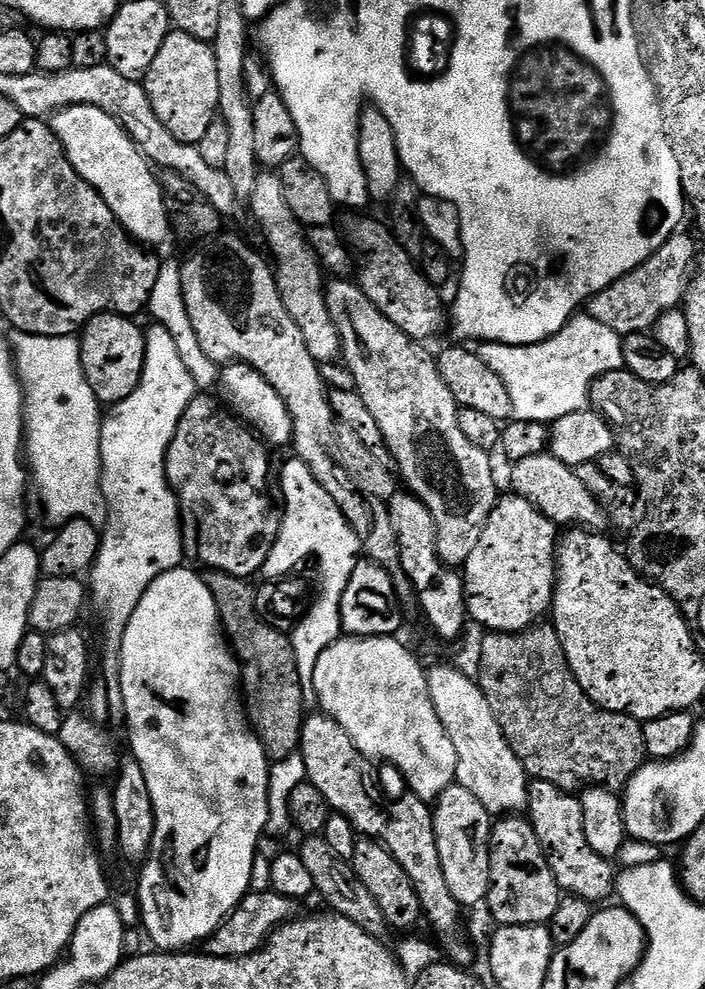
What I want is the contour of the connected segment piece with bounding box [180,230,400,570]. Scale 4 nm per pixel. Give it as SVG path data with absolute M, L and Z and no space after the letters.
M227 230L221 231L219 234L213 235L211 238L205 239L188 257L183 257L180 273L182 274L182 294L186 302L186 314L188 315L187 327L192 327L192 332L196 335L196 340L200 343L200 348L216 363L216 366L223 366L233 362L241 364L249 364L254 370L258 370L258 374L262 374L266 378L266 382L270 382L270 386L274 386L274 390L284 399L286 406L290 410L290 418L292 419L292 442L291 447L296 448L295 455L300 463L308 465L309 470L314 474L317 482L326 490L326 494L330 494L330 498L334 498L334 502L338 506L338 510L342 510L342 514L346 518L346 522L354 529L356 535L362 538L362 552L367 559L373 560L375 564L381 564L382 567L389 570L400 568L400 551L398 550L398 534L394 534L394 522L388 513L387 503L383 500L376 500L373 496L368 496L356 484L356 479L349 474L347 470L340 465L338 453L336 451L336 425L338 423L334 413L332 413L332 401L330 399L329 389L324 389L324 376L320 373L321 365L310 354L310 350L306 350L306 342L302 338L302 330L294 322L294 318L290 318L290 314L286 310L286 306L282 306L282 298L278 294L276 286L276 277L274 268L271 263L263 255L259 256L246 241L240 236L235 236Z

